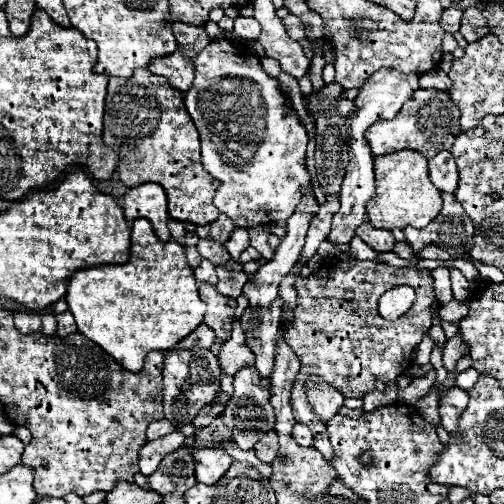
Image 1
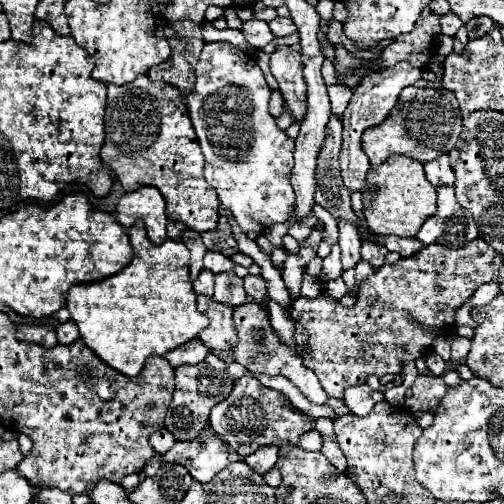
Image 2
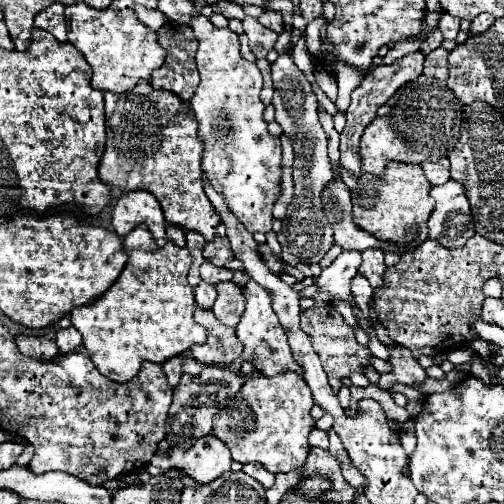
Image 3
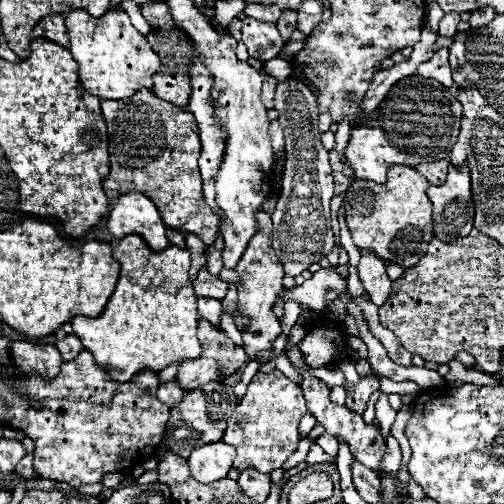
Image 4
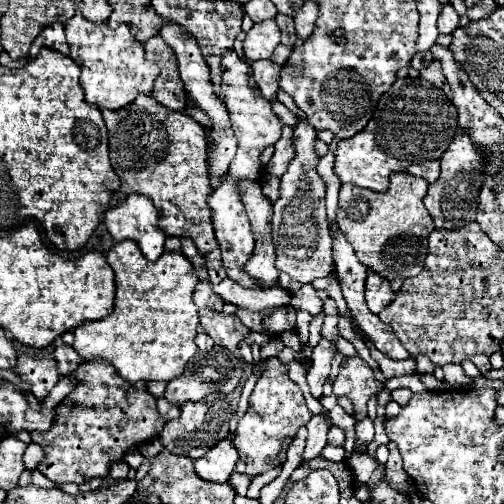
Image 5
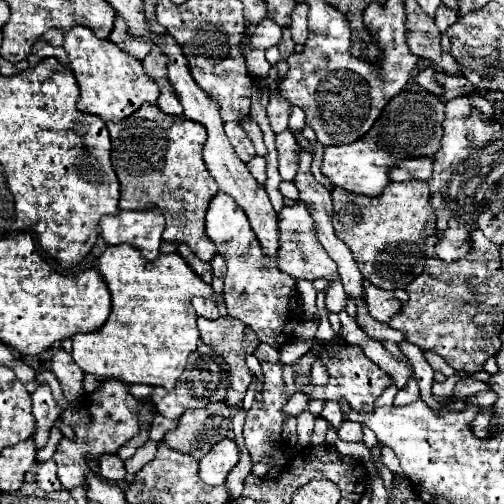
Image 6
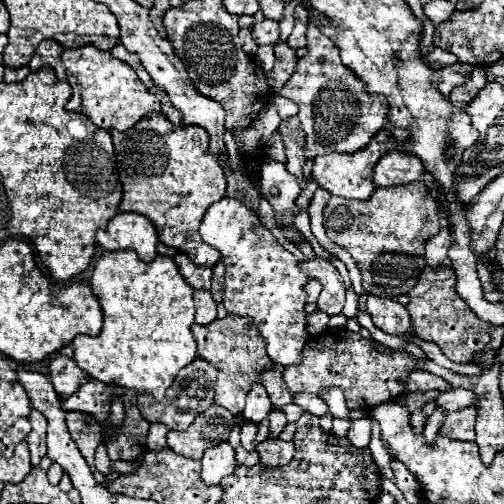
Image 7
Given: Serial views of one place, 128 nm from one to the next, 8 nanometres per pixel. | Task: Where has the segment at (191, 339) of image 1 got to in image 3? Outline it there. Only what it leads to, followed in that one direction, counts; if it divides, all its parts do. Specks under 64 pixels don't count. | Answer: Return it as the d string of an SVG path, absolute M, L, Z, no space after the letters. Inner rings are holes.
M180 354L180 356L176 356L176 358L172 358L172 360L166 360L166 362L162 364L164 374L166 374L166 378L168 378L168 384L172 384L172 390L174 390L176 384L180 382L184 358L188 358L188 356L186 356L186 354Z

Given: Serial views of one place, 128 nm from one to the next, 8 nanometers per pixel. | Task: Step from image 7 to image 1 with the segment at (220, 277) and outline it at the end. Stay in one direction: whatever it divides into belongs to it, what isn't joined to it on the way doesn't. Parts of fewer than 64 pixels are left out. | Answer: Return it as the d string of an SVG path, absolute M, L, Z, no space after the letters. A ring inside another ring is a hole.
M220 214L218 220L214 220L212 224L206 224L206 226L198 226L196 228L196 234L198 238L208 238L208 240L216 240L218 244L226 244L230 234L234 232L234 224L228 220L228 216Z

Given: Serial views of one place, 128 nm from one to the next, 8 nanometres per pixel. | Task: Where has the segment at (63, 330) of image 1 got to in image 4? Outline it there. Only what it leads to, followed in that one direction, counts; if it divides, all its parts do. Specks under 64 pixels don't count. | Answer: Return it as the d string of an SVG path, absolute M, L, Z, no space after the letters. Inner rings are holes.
M70 334L70 336L62 338L62 340L58 340L58 342L56 342L56 348L60 350L62 360L68 362L68 360L74 360L74 358L82 352L82 342L78 340L76 334Z

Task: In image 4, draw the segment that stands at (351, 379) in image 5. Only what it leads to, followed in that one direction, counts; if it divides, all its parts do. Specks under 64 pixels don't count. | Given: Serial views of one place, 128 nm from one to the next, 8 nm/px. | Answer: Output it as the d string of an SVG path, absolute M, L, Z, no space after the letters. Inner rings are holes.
M360 376L360 380L356 384L344 382L342 386L346 388L346 406L352 412L364 414L370 394L380 388L380 380L378 380L378 376Z

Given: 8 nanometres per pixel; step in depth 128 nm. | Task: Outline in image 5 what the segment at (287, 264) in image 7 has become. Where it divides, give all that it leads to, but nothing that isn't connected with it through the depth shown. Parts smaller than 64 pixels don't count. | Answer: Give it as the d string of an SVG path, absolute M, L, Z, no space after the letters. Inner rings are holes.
M224 182L224 184L220 184L220 186L208 196L208 206L210 206L210 210L212 210L214 234L216 234L216 240L218 240L218 244L220 244L220 250L222 250L222 264L224 264L224 268L226 268L228 278L232 278L234 282L238 282L238 284L244 286L244 288L258 288L256 280L244 272L244 264L248 262L248 258L250 258L252 252L254 252L254 234L252 234L252 230L250 230L250 222L248 222L248 216L246 216L246 212L244 212L244 204L240 202L240 194L238 194L234 182ZM238 310L236 316L244 322L244 326L248 326L248 330L252 332L264 332L262 320L270 314L272 310L262 310L262 312L252 312L252 310Z

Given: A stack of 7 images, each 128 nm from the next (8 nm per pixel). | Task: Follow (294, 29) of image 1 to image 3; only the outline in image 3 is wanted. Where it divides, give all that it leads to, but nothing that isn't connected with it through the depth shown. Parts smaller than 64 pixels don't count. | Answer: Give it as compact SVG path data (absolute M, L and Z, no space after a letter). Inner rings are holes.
M266 10L260 18L258 18L258 22L262 24L262 26L266 26L266 28L270 28L270 30L274 30L274 32L284 32L284 28L282 28L282 16L280 16L280 12L274 12L274 10Z

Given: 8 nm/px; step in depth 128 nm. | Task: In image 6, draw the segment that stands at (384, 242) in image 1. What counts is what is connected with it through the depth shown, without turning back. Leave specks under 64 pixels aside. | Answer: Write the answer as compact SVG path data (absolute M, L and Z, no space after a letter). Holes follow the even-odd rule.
M364 280L364 292L366 292L366 304L370 310L370 316L374 320L388 322L402 308L400 300L392 292L380 290L374 284L368 284L368 280Z

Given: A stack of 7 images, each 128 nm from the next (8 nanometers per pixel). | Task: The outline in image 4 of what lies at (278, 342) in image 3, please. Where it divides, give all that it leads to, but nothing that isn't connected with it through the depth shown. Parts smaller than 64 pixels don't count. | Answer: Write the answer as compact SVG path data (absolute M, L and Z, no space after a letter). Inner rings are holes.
M264 210L256 212L256 222L260 224L260 232L256 232L256 236L250 240L244 256L240 258L240 262L236 266L236 272L240 274L240 286L238 286L240 306L238 308L246 316L250 316L250 328L246 332L242 332L242 338L246 342L244 350L248 352L248 358L260 358L262 362L268 362L272 358L270 346L280 334L280 322L274 316L272 306L278 298L278 292L284 288L282 286L284 270L272 248L272 218L270 218L270 214L266 214Z

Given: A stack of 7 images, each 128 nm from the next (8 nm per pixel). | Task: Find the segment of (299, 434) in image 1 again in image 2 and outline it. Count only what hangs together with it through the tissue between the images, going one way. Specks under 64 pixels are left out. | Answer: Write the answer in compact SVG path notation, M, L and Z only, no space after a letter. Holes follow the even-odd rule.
M310 430L304 436L300 436L300 448L302 450L320 450L322 448L322 436L320 436L320 432Z

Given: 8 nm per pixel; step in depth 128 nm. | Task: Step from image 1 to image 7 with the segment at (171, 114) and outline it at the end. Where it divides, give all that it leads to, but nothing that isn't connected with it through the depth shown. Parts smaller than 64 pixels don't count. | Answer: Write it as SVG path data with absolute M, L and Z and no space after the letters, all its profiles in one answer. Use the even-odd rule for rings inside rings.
M148 114L128 132L112 130L116 168L124 188L120 212L144 214L156 226L158 240L172 246L198 266L214 266L222 256L198 234L200 220L214 202L226 194L226 178L208 152L208 134L200 126L172 128L164 114Z

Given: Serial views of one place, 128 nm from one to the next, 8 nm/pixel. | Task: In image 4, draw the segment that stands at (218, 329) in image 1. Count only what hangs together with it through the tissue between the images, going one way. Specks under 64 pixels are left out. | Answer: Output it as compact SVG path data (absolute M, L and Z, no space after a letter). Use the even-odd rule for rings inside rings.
M200 320L198 322L198 340L202 344L202 358L196 358L196 360L186 360L180 364L178 368L178 374L176 374L176 384L180 384L180 388L184 392L190 392L190 390L196 390L200 388L202 384L208 384L208 382L222 382L224 378L232 376L234 372L238 372L240 368L244 368L244 364L248 362L248 356L246 352L236 346L228 336L226 332L214 328L212 324L208 324L206 320Z

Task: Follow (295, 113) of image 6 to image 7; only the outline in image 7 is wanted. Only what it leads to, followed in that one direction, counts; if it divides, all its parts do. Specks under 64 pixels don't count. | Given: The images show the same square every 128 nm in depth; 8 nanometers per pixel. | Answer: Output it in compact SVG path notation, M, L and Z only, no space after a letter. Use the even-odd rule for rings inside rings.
M288 118L280 122L278 128L282 142L284 142L284 150L288 156L286 168L290 174L294 174L300 180L300 186L304 188L304 176L302 176L302 166L304 166L304 130L300 128L298 118Z

